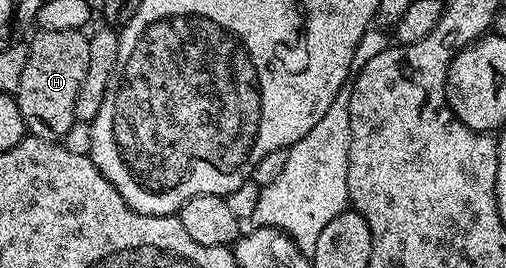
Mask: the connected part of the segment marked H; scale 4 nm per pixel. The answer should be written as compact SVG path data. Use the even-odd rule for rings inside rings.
M39 30L26 51L26 64L20 73L16 92L20 115L24 117L27 132L35 139L65 140L65 135L76 127L76 97L88 73L90 41L85 30Z

